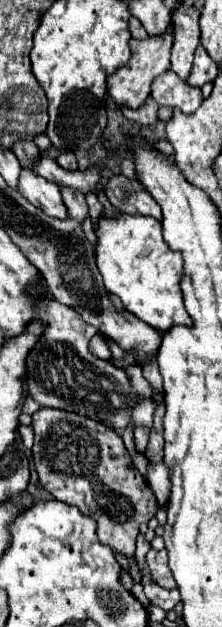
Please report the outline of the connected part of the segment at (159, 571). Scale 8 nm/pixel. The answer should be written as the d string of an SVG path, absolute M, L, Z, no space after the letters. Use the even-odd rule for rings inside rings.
M151 549L147 553L147 567L149 567L149 573L153 577L153 581L165 589L173 589L175 587L175 579L169 571L169 565L167 565L167 551L155 551Z

